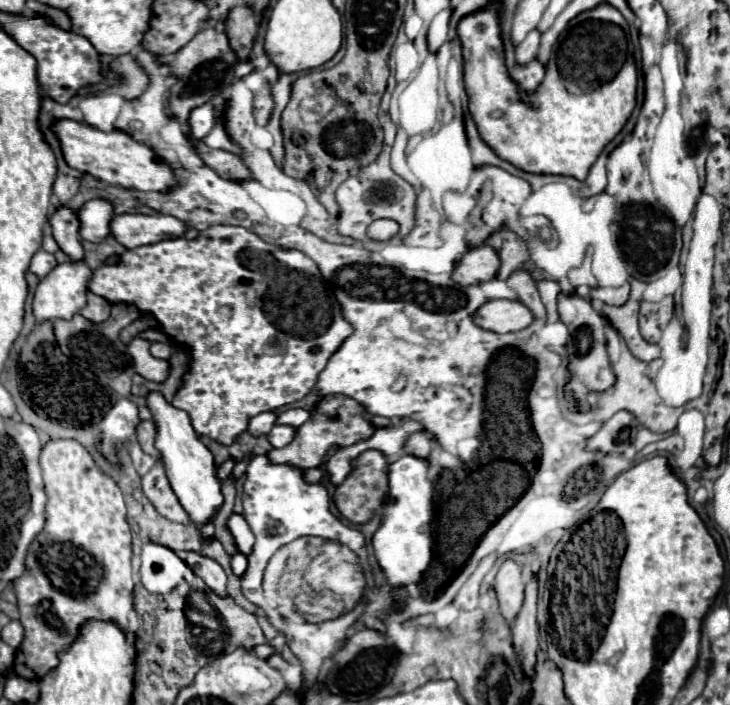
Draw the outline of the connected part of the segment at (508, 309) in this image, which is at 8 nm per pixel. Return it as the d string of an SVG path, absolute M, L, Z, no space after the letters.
M490 300L476 310L474 322L490 332L514 332L526 328L532 314L518 300Z

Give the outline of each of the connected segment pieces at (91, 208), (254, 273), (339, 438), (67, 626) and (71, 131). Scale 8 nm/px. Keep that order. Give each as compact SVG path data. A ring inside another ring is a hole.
M88 200L76 210L76 216L80 220L80 238L100 242L108 236L108 222L114 218L114 212L106 200Z
M208 226L204 232L198 234L198 238L194 240L186 240L186 238L170 238L164 242L156 242L156 244L148 244L148 246L138 246L134 250L126 250L120 256L120 266L102 266L98 270L92 272L90 284L88 288L106 298L112 304L124 302L124 304L134 304L142 314L152 314L158 324L162 326L162 330L178 344L186 344L186 348L192 354L192 362L190 362L190 370L184 376L184 386L182 390L176 392L172 404L176 408L182 408L190 414L192 426L196 430L196 434L200 436L208 436L220 444L232 444L234 438L246 430L248 420L260 412L274 412L278 408L284 408L300 398L304 398L308 392L314 390L316 386L316 378L320 374L320 370L326 366L328 358L338 350L338 346L344 342L344 338L348 338L348 334L352 334L352 326L342 318L340 314L340 306L334 298L332 288L328 286L328 282L322 278L318 266L302 252L298 250L286 250L274 244L264 242L262 238L258 238L254 232L242 228L242 226Z
M324 396L314 404L314 412L310 414L308 422L304 422L300 428L296 428L294 440L284 448L270 450L266 454L266 458L272 464L288 464L288 466L296 466L296 468L316 468L324 462L324 458L332 446L346 448L356 442L368 440L374 434L374 430L376 428L366 418L364 406L360 406L356 400L346 398L346 396Z
M52 438L42 446L40 452L40 466L42 466L42 474L44 474L44 490L48 496L46 502L46 524L44 530L32 540L28 554L26 554L26 570L20 578L12 580L14 586L14 594L18 598L18 610L20 610L20 624L24 626L24 638L22 644L16 650L16 660L14 660L14 672L20 678L26 680L42 680L50 670L54 670L58 666L58 654L66 652L78 638L80 638L80 630L88 620L102 620L102 622L114 622L126 636L130 634L128 628L128 616L134 610L134 568L132 568L132 534L130 534L130 524L126 520L126 504L124 504L124 496L120 486L98 468L98 464L94 462L94 458L90 456L90 452L76 440L64 440L64 438Z
M60 118L52 124L52 132L56 134L64 160L70 168L92 174L94 178L98 178L106 184L112 184L112 186L164 192L166 186L160 186L160 172L162 172L164 180L166 180L168 172L174 172L150 146L136 142L130 134L126 134L122 130L104 132L104 130L84 124L84 122Z

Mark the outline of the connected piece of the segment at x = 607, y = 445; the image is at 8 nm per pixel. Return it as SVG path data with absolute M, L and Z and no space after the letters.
M622 410L614 414L604 426L588 440L586 450L592 452L604 452L604 454L622 454L628 446L632 446L636 438L636 418Z

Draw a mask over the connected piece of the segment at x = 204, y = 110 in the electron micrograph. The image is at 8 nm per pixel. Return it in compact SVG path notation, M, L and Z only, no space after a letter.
M202 104L196 110L192 110L192 114L190 114L190 134L192 134L192 138L194 140L206 138L206 134L212 130L216 120L218 120L218 114L216 114L216 108L212 104Z

